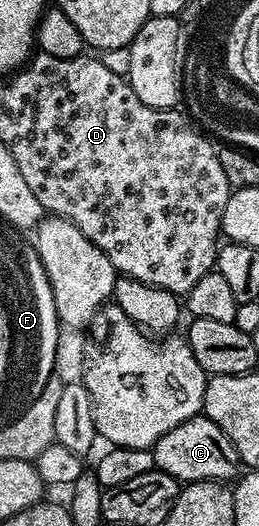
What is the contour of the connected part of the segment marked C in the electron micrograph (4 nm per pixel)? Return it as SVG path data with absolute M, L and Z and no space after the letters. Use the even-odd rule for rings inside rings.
M205 416L189 418L184 424L176 424L172 432L164 432L160 440L152 447L154 465L159 470L168 472L180 484L187 482L225 482L233 483L240 474L240 463L232 440L216 428L216 424Z

